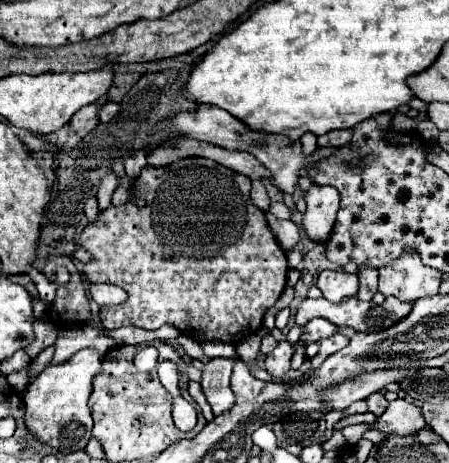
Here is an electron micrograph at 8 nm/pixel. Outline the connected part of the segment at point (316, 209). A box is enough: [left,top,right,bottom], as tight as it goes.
[303,185,339,243]

